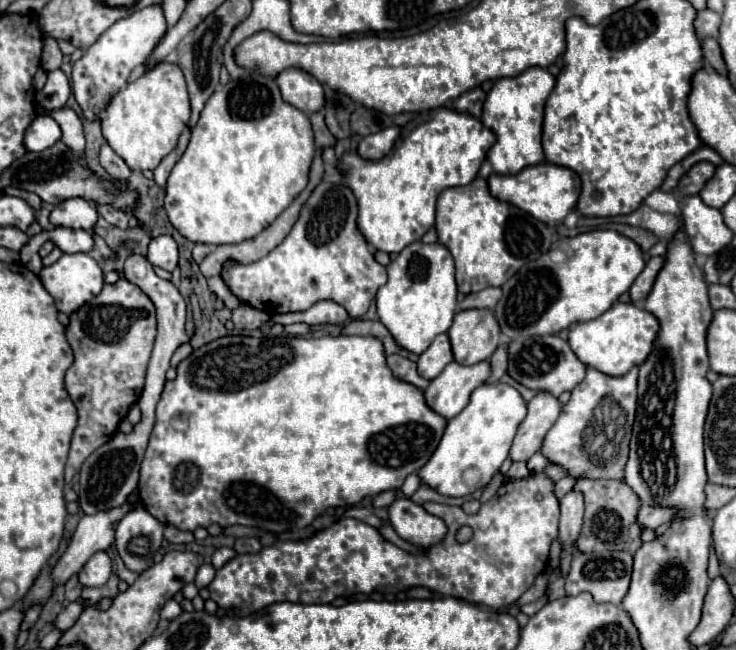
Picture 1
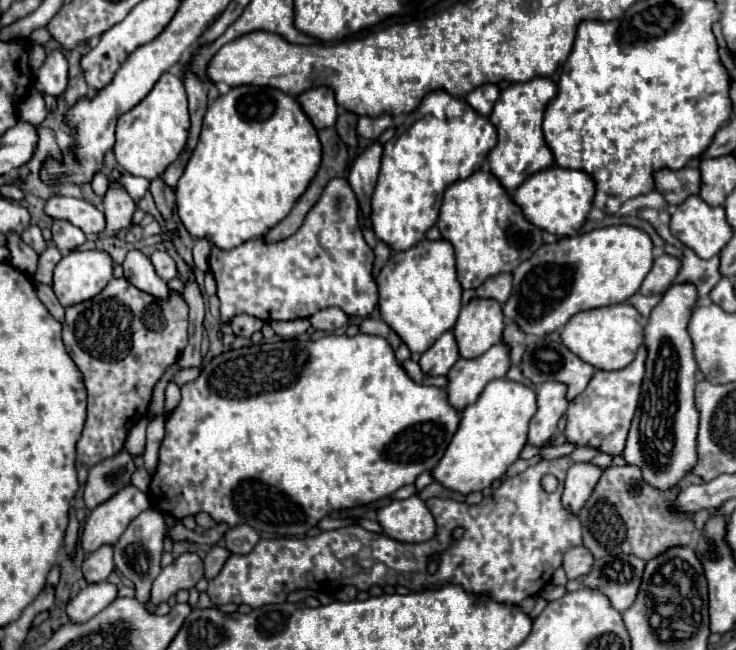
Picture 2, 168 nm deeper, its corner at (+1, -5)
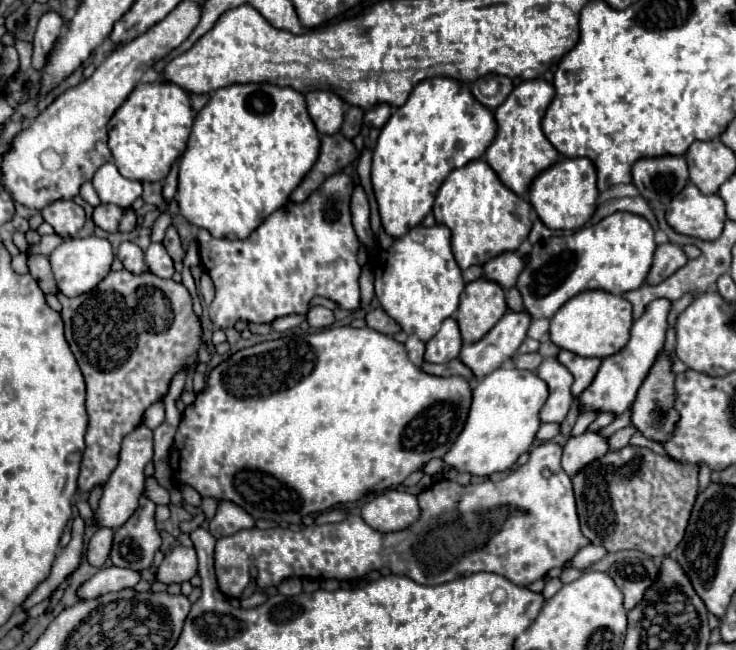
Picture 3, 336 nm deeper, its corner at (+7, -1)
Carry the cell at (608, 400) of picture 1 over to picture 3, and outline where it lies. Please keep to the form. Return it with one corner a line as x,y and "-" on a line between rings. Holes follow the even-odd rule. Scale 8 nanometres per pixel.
664,299
652,301
652,305
648,305
648,309
644,309
642,317
634,321
632,331
630,331
630,339
624,345
624,349
620,349
618,353
614,353
610,357
604,357
602,367
600,367
598,375
594,377
592,385
578,397
584,411
598,409
602,413
614,411
616,415
622,415
632,405
644,377
648,375
648,369
652,367
652,361
656,361
658,353
662,351
666,329
668,329
670,307
672,307
670,301
664,301

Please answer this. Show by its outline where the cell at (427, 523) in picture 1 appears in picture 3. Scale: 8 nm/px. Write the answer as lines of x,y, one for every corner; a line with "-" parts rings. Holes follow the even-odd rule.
388,489
376,495
362,507
362,519
376,531
390,533
410,527
420,517
420,507
414,495

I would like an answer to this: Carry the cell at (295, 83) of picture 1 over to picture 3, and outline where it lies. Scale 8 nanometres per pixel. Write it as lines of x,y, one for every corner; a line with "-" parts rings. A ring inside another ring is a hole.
308,91
306,103
316,129
322,135
334,135
344,121
344,101
332,91

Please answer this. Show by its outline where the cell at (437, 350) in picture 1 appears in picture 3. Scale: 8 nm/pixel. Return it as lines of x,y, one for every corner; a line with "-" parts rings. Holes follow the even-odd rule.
448,317
442,323
442,329
426,343
424,359
428,363
448,363
460,355
462,349
462,335
458,329
456,319

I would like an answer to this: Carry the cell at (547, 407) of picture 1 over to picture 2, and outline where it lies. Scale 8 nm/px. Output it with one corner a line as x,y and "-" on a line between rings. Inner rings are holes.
548,381
538,385
538,411
530,419
528,427
528,445
542,447
546,445
554,433
560,417
566,413
568,401
566,401
566,385
558,381

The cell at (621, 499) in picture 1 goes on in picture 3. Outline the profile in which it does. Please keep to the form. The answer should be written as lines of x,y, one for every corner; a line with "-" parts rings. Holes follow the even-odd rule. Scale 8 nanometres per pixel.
626,445
618,451
608,451
604,457
592,461
592,465
586,465
572,477
572,483
582,533
594,545
602,545
610,553
638,549
650,557
664,557
670,555
684,537
684,529
698,493
698,467
684,465
682,461
676,461
668,455
658,455
646,447

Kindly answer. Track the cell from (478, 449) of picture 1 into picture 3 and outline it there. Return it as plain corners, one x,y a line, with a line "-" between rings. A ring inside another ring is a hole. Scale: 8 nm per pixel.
500,367
478,381
472,391
468,421
452,449
444,455
448,469
458,469
470,475
490,477
498,471
508,471
530,445
540,429
540,409
548,399
548,385
532,371

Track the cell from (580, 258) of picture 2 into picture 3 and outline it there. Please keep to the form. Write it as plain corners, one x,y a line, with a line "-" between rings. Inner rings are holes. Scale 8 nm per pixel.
618,211
568,237
550,237
536,243
526,257
526,267
516,287
524,297
526,311
534,319
550,319
570,297
582,291
602,289
618,295
638,289
652,267
654,251
656,241
652,225
640,215

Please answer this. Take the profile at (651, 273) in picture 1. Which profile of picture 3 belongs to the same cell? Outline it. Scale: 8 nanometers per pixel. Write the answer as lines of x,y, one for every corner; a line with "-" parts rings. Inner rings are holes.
670,241
664,245
658,245
652,269
648,273
648,283
658,285
660,281
668,279
674,271
678,271
682,265
686,265
686,261
688,261
688,257
686,257
682,245
670,243

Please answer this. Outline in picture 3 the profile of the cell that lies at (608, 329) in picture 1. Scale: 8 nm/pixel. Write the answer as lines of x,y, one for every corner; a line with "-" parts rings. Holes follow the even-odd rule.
592,289
582,291
560,307
560,311
550,319
550,339
560,349
572,351
580,357
608,357
620,351
630,339
632,327
632,305
620,295
608,291

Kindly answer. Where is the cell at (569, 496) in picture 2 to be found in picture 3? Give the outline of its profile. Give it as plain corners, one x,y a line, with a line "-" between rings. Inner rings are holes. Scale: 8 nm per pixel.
584,431
582,435
570,437
564,445
562,469
572,477
604,453
608,453
608,439
600,431

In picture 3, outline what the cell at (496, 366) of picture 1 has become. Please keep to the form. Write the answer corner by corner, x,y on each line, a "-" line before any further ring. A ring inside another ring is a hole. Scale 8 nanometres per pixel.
512,287
512,289
506,291
506,303
508,303
508,307
510,307
512,311
520,311
520,309
524,309
522,295
520,295
520,291
518,291
516,287

